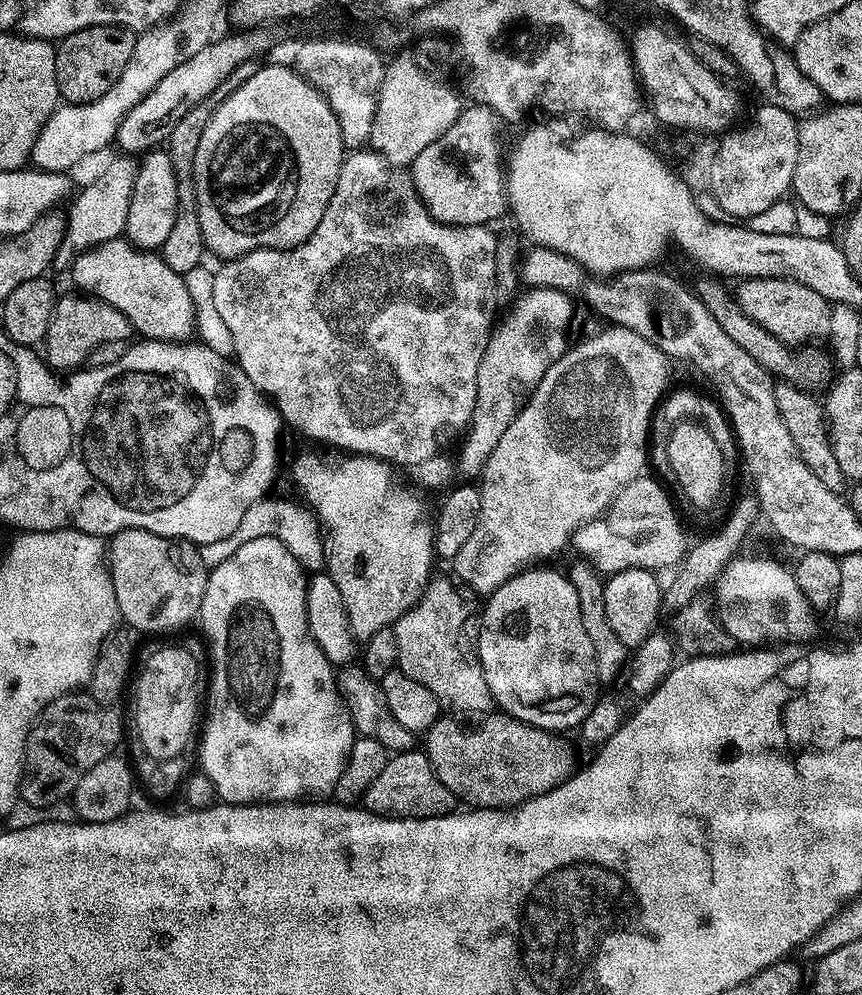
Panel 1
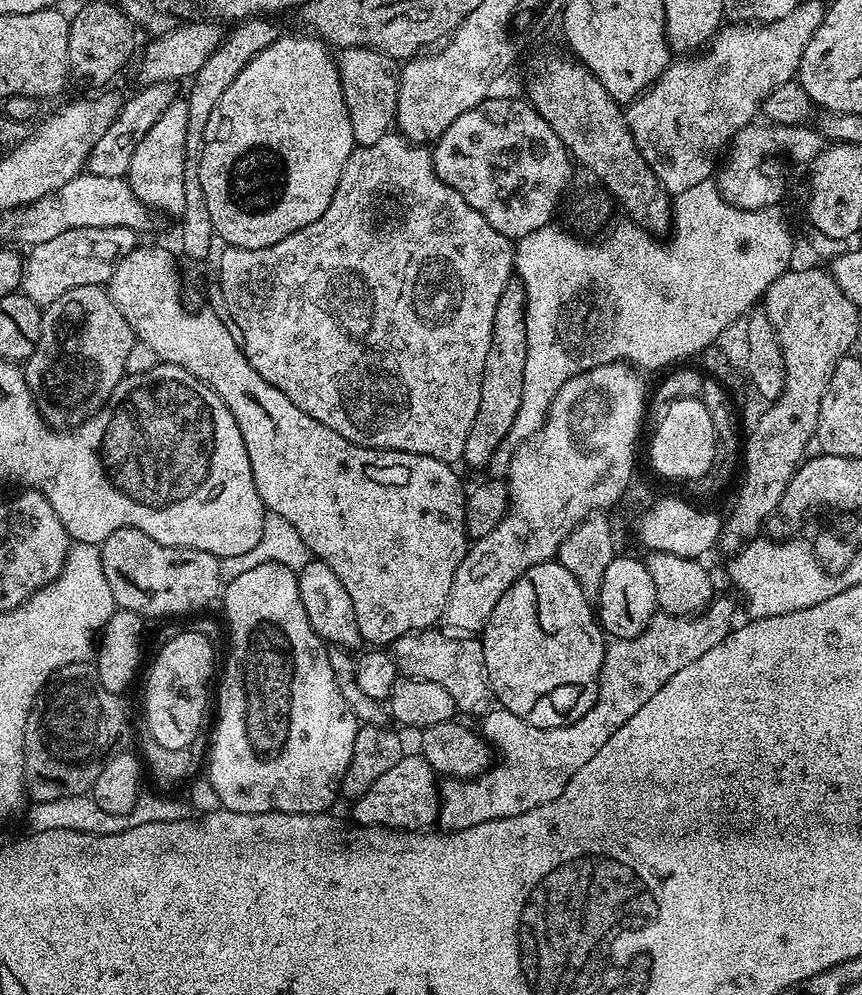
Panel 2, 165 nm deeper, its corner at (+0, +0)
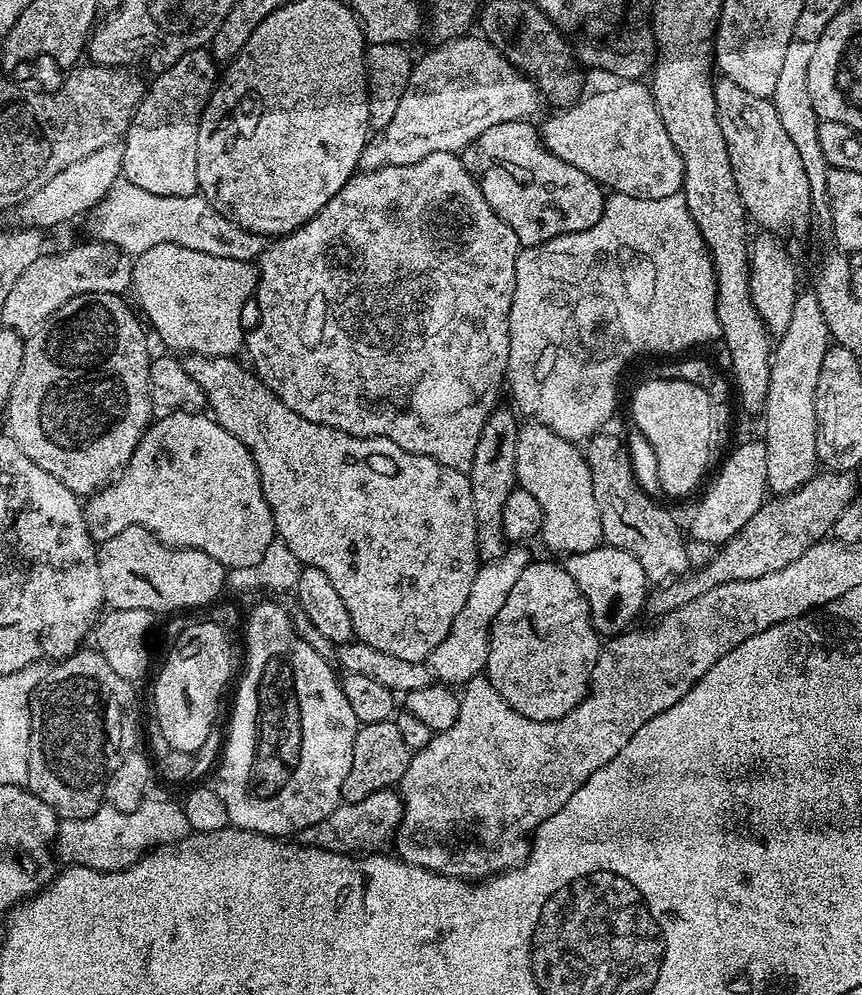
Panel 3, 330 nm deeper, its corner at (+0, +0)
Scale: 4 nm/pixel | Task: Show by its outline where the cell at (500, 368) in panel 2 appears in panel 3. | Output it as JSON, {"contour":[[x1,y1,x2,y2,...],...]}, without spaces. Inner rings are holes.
{"contour":[[497,406,490,414,486,426,482,426,482,434,478,436,478,447,474,450,474,462,467,472,470,498,474,498,476,549,481,561,484,562,497,560,506,550,502,520,503,506,511,492,518,487,515,459,521,425,516,422,517,413,511,407,508,408]]}

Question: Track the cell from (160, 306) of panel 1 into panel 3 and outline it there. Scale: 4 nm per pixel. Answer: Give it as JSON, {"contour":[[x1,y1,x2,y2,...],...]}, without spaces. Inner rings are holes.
{"contour":[[193,356,183,357,182,363,186,374,198,382,204,392,204,398,211,415,230,434,234,434,244,443,246,450,254,458,256,469,260,475,262,494,272,511,276,536,294,552,304,566,322,570,326,578,338,590,342,603,350,614,350,622,354,622,355,639,366,646,374,646,374,650,382,650,386,654,394,654,394,658,402,658,406,662,425,663,427,658,440,643,450,634,450,626,454,626,454,618,466,606,466,598,470,595,470,586,474,586,476,569,482,561,476,549,476,519,474,518,474,498,470,498,470,482,467,472,459,472,450,466,442,466,442,462,434,462,429,456,419,456,413,452,402,450,394,442,381,436,351,436,342,430,334,430,330,426,322,426,318,422,310,422,302,418,302,414,294,414,286,402,282,402,269,390,255,371,243,368,239,359,230,356]]}

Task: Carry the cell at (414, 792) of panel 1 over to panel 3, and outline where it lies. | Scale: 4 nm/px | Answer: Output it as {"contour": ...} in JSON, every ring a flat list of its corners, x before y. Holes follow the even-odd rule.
{"contour":[[383,788,374,794,362,798,362,802,346,804,341,802,321,824,307,828,298,833,301,844,313,844,331,852,347,852,349,854,372,854,384,843,391,841,402,822,404,804,400,800,399,791]]}

